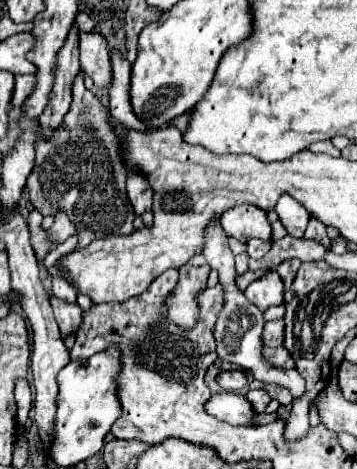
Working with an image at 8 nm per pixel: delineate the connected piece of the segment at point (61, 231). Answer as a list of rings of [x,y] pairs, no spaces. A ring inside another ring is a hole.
[[[60,209],[60,211],[56,213],[54,225],[52,225],[48,231],[50,231],[50,237],[54,237],[58,243],[62,243],[62,241],[66,241],[70,235],[76,233],[76,227],[74,227],[74,223],[68,219],[68,215]]]

